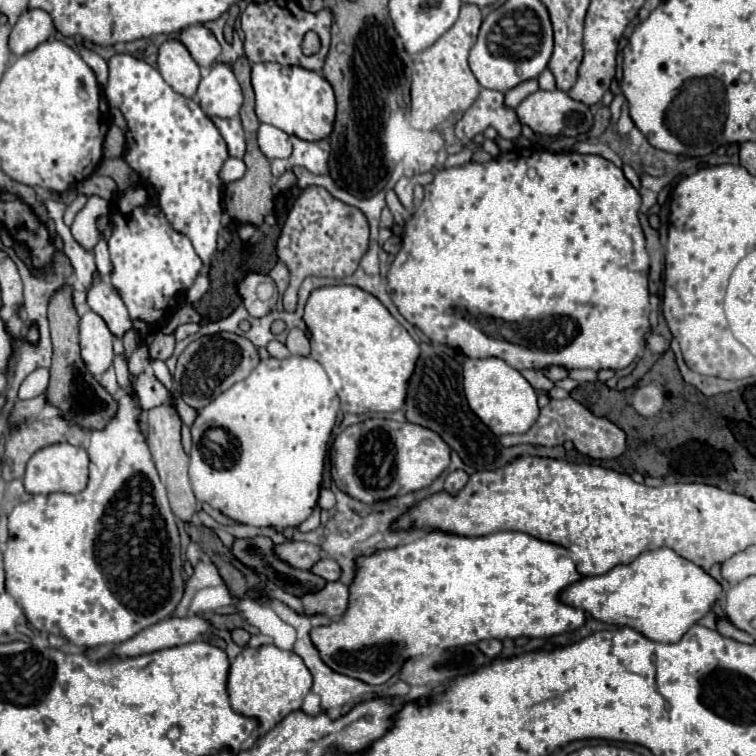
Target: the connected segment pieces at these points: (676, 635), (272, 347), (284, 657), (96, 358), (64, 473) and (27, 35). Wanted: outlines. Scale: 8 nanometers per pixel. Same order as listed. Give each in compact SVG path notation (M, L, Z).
M671 548L643 552L633 562L619 564L607 574L577 580L559 596L563 604L581 608L595 620L629 626L655 642L677 642L689 626L709 612L717 598L721 598L721 586Z
M279 341L269 342L267 345L267 351L271 356L277 359L282 359L290 356L290 352L285 344Z
M261 646L261 648L243 648L243 652L231 662L227 692L231 708L243 716L251 716L257 720L259 734L271 730L279 720L287 714L301 708L305 694L309 694L313 678L303 664L303 660L289 650L279 650L277 646Z
M87 310L79 320L79 334L81 334L81 356L87 368L99 376L103 374L113 362L113 334L107 330L107 324L99 314Z
M67 442L45 446L31 456L27 462L27 470L23 476L25 490L29 494L51 494L51 492L65 492L77 494L87 486L87 450L81 446L71 446Z
M25 10L9 34L11 54L23 56L43 44L53 32L51 16L45 10Z

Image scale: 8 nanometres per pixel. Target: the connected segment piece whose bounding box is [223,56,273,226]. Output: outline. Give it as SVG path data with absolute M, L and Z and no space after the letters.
M245 56L237 58L235 64L233 64L233 72L243 88L243 106L241 106L241 122L243 122L243 130L245 130L245 138L247 138L247 152L245 152L245 158L243 162L247 164L247 172L243 178L239 178L237 182L229 182L225 184L225 190L223 190L223 208L225 212L239 220L239 222L251 222L251 224L257 224L261 226L265 216L273 210L273 192L271 192L271 170L269 170L269 160L267 156L259 150L257 146L257 128L259 128L259 120L255 116L255 110L253 110L253 86L251 86L251 64L247 62Z

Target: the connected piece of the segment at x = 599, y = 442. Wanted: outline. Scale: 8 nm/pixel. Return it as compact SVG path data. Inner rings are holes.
M573 398L551 400L545 408L541 408L537 422L525 434L501 436L503 446L515 446L515 444L527 444L527 442L537 444L537 446L559 446L565 440L571 440L581 454L591 456L595 460L617 458L625 452L625 432L617 428L613 422L609 422L607 418L593 416L585 406L581 406Z

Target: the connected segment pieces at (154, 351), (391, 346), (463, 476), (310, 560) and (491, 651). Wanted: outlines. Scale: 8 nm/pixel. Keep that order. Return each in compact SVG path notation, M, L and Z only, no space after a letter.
M157 332L155 340L149 344L149 354L151 354L151 358L167 360L173 354L173 348L175 348L175 334Z
M345 284L313 290L305 304L303 322L311 332L311 358L325 368L335 392L339 394L343 412L365 414L365 412L395 412L403 408L407 380L415 368L419 346L373 294L367 294L357 286Z
M453 470L453 472L449 472L449 476L447 476L447 480L445 480L445 490L449 492L449 494L455 494L455 492L459 492L465 484L467 484L467 472L465 470Z
M287 540L275 546L275 554L279 554L279 558L283 558L283 562L287 562L289 566L295 566L299 570L309 570L319 560L321 550L319 546L309 542Z
M483 640L483 642L479 642L479 650L489 658L497 658L501 654L501 648L503 648L503 644L499 640Z

